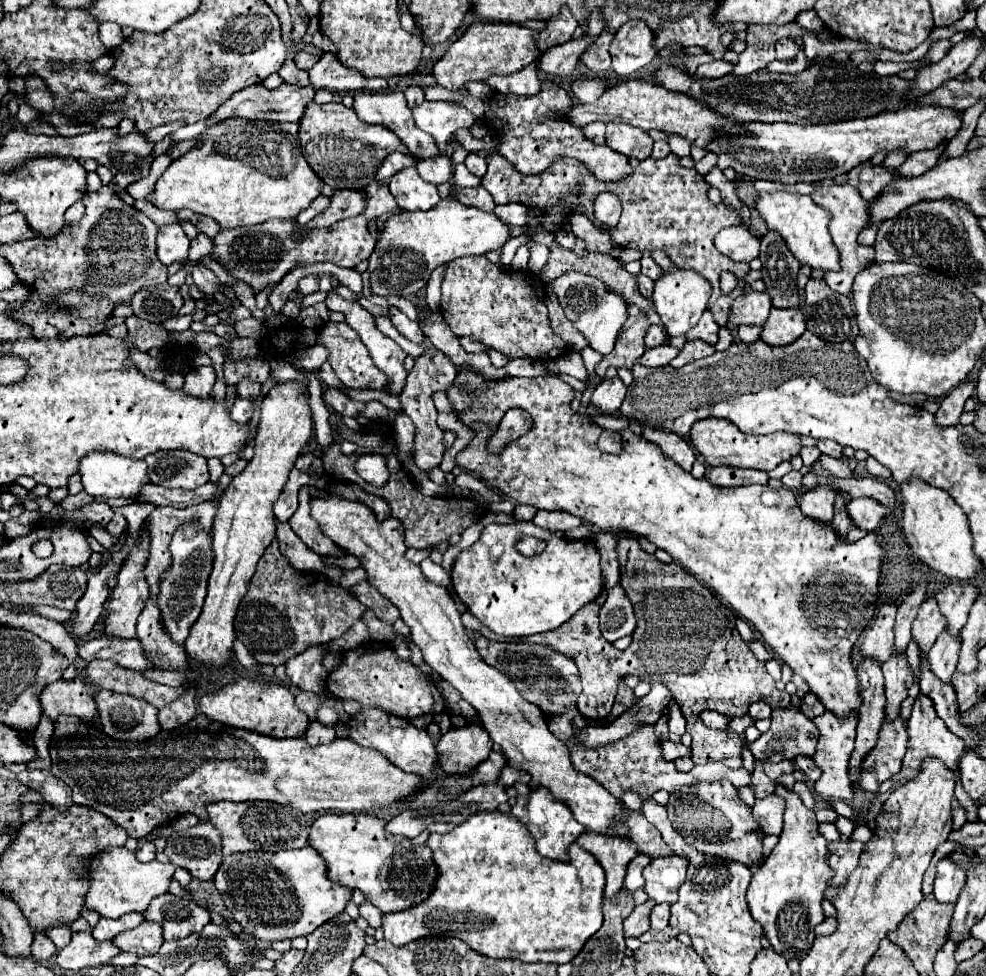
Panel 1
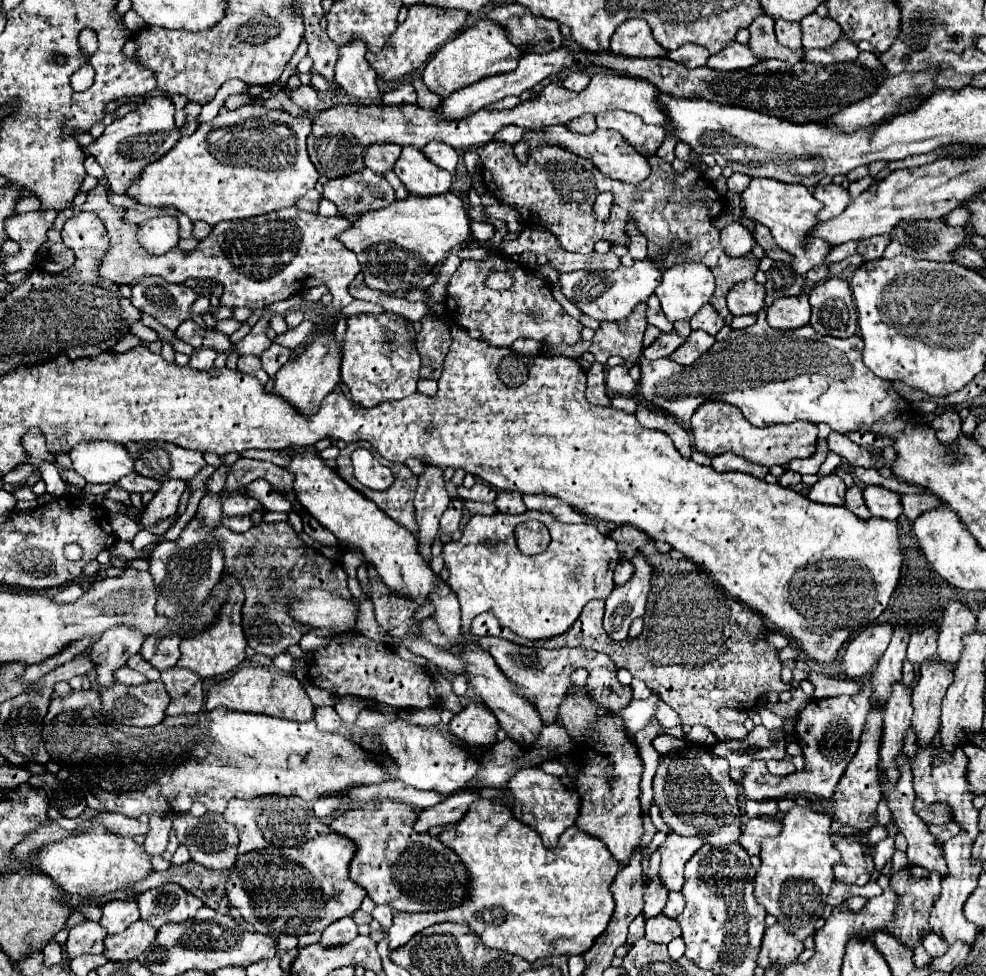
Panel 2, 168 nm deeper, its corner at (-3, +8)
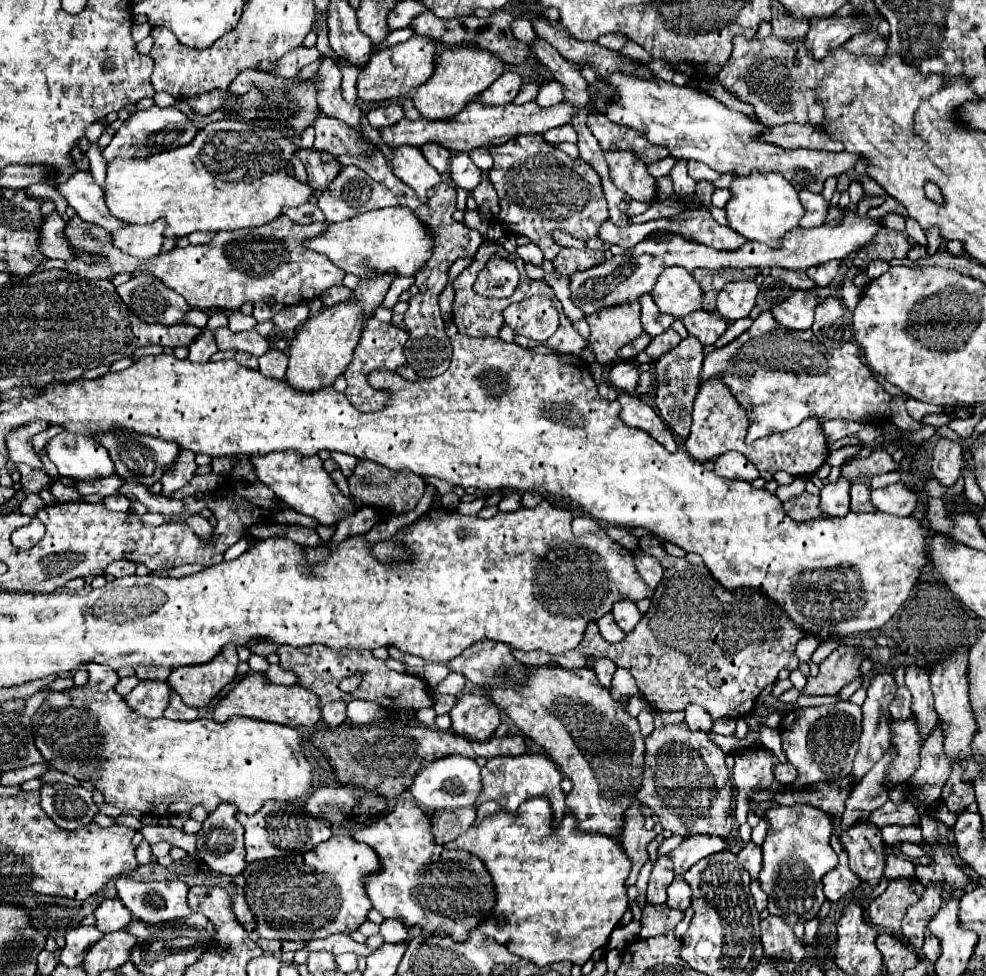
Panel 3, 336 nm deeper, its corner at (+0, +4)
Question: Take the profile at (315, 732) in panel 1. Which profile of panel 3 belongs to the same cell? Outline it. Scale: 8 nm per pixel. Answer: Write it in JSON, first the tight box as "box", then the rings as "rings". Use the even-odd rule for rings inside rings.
{"box":[321,703,345,729],"rings":[[[345,703],[325,705],[321,709],[321,725],[327,729],[335,729],[345,721]]]}

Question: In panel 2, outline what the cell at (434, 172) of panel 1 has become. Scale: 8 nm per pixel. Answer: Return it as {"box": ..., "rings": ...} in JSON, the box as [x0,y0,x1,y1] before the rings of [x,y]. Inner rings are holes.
{"box":[422,141,458,173],"rings":[[[434,141],[434,143],[428,143],[428,145],[422,149],[422,153],[424,153],[432,163],[436,163],[438,167],[454,173],[456,163],[458,163],[458,155],[456,155],[456,151],[454,151],[450,145],[444,145],[444,143]]]}

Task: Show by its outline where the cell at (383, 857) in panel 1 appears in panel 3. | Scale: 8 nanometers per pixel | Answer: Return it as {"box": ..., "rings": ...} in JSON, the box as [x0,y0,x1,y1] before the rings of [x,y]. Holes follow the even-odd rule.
{"box":[353,801,493,941],"rings":[[[399,801],[395,809],[387,815],[375,817],[371,825],[359,825],[353,831],[353,839],[367,843],[375,849],[379,857],[379,869],[363,877],[363,887],[373,903],[373,907],[383,917],[397,917],[401,923],[421,925],[423,937],[439,931],[449,933],[455,941],[465,941],[469,929],[479,925],[483,917],[489,917],[493,909],[493,881],[485,869],[485,865],[465,851],[447,851],[443,845],[437,845],[431,835],[429,815],[419,809],[413,801]]]}

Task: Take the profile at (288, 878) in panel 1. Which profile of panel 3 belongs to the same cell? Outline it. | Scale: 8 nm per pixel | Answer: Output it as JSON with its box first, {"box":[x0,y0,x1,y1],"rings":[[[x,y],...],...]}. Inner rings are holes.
{"box":[243,837,379,941],"rings":[[[331,837],[303,855],[289,855],[283,859],[251,863],[243,871],[243,877],[245,877],[245,901],[257,921],[255,929],[257,935],[261,939],[287,939],[287,941],[323,939],[331,933],[349,935],[367,919],[367,913],[373,909],[367,893],[363,891],[361,877],[367,871],[373,871],[377,865],[379,861],[375,851],[365,843],[353,841],[353,837]]]}

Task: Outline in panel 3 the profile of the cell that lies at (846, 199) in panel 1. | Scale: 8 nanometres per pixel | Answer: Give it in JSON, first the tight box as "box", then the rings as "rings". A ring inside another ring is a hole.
{"box":[799,191,829,227],"rings":[[[801,191],[799,199],[805,207],[805,215],[799,221],[801,227],[819,227],[825,223],[827,211],[829,211],[829,201],[823,199],[823,195],[819,193],[811,193],[811,191]]]}

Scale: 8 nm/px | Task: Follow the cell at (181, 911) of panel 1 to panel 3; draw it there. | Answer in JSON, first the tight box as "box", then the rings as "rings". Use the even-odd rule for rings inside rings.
{"box":[117,879,193,925],"rings":[[[117,879],[117,893],[131,915],[145,925],[177,921],[193,911],[187,903],[187,885],[183,881],[131,881]]]}

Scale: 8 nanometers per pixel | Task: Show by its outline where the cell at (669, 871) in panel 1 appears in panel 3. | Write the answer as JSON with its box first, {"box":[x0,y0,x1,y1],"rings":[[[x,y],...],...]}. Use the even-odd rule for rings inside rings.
{"box":[669,835,729,875],"rings":[[[691,835],[687,837],[675,851],[669,853],[673,861],[675,875],[683,875],[691,865],[695,865],[699,859],[717,853],[721,849],[727,849],[729,843],[715,835]]]}

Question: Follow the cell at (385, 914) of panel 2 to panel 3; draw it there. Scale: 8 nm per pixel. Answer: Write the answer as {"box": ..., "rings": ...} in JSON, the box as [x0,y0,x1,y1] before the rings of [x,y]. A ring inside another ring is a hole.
{"box":[381,919,409,943],"rings":[[[385,919],[381,923],[381,935],[385,937],[387,943],[397,943],[397,941],[409,941],[407,929],[401,921],[397,919]]]}

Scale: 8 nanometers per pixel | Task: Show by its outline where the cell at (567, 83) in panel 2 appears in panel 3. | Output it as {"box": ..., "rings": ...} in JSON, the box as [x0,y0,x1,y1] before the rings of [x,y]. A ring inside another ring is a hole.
{"box":[535,81,565,107],"rings":[[[547,81],[545,85],[541,85],[541,91],[535,103],[541,107],[551,107],[555,103],[561,103],[563,97],[565,97],[565,87],[559,81]]]}

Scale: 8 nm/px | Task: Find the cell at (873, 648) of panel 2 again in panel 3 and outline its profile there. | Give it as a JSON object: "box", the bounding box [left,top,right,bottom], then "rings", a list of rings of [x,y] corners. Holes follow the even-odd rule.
{"box":[803,645,867,695],"rings":[[[839,645],[825,661],[821,661],[819,675],[807,677],[807,685],[803,693],[805,695],[837,695],[841,687],[861,677],[861,663],[865,659],[867,657],[865,653],[861,653],[859,647]]]}

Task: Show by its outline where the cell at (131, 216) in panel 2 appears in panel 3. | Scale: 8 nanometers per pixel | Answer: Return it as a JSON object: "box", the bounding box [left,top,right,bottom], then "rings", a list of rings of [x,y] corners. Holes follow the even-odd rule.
{"box":[57,171,129,231],"rings":[[[77,171],[69,183],[57,185],[57,191],[79,213],[79,217],[89,223],[97,223],[109,231],[129,225],[127,221],[113,217],[107,207],[103,207],[103,189],[93,181],[91,173]]]}

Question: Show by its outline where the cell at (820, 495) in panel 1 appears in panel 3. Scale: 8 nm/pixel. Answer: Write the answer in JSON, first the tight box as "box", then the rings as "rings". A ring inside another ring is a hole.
{"box":[819,479,851,517],"rings":[[[845,479],[827,483],[821,489],[819,509],[827,515],[837,515],[837,517],[847,515],[849,513],[849,487],[851,487],[851,483]]]}

